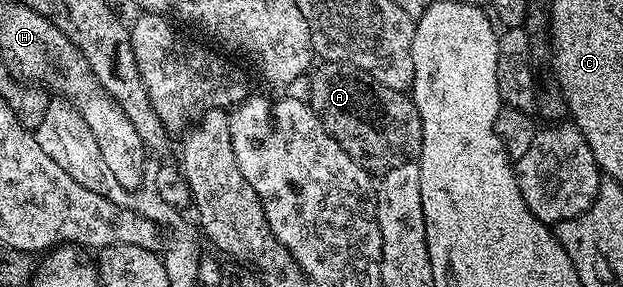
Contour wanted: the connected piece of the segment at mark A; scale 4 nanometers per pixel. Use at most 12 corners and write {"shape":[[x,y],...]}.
{"shape":[[346,62],[307,101],[339,148],[380,176],[421,155],[408,93]]}

